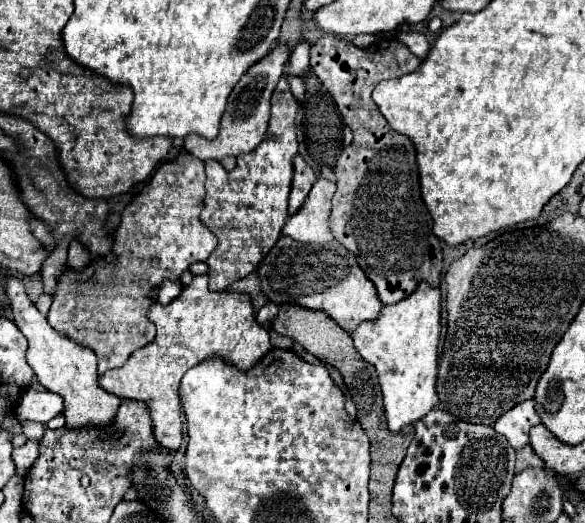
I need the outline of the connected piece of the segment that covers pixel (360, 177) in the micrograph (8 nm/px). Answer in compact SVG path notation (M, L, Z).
M324 35L310 51L312 71L326 93L332 95L344 123L354 133L352 143L334 167L338 189L332 197L330 227L334 239L354 253L360 269L374 283L382 305L406 299L416 291L420 281L438 287L442 271L442 243L432 233L432 217L420 195L412 141L392 131L372 101L372 91L380 81L412 73L420 63L398 39L380 39L368 49L358 49L346 39Z

